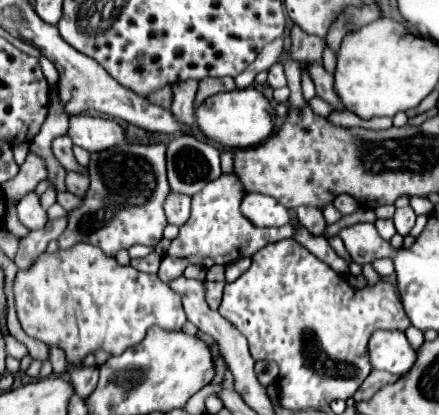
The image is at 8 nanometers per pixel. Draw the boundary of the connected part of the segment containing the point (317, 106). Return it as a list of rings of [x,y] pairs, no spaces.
[[[314,96],[310,102],[308,102],[308,106],[312,108],[312,112],[316,112],[318,116],[328,116],[330,112],[332,112],[332,106],[330,104],[326,104],[324,100],[320,100],[318,96]]]

